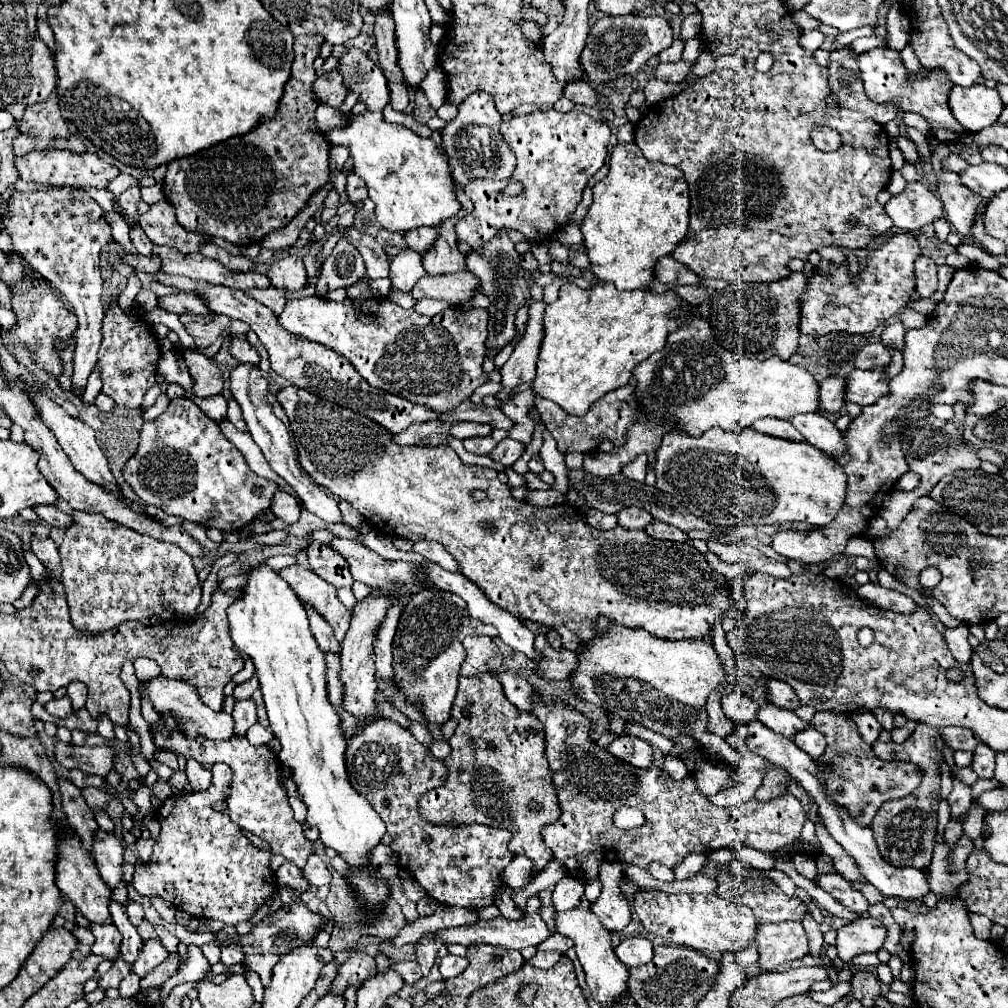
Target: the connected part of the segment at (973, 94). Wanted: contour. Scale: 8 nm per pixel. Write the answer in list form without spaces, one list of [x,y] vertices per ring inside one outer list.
[[[977,83],[971,87],[955,85],[949,93],[949,107],[955,119],[969,133],[975,133],[993,125],[1005,105],[997,89],[989,89],[983,83]]]

